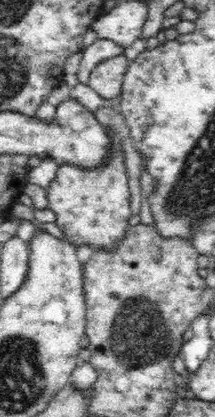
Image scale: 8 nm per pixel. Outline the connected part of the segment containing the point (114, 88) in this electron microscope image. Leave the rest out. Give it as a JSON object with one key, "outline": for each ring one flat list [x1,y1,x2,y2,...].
{"outline":[[109,57,94,65,88,77,88,85,105,100,113,100,122,94,122,84,129,66,127,57]]}

